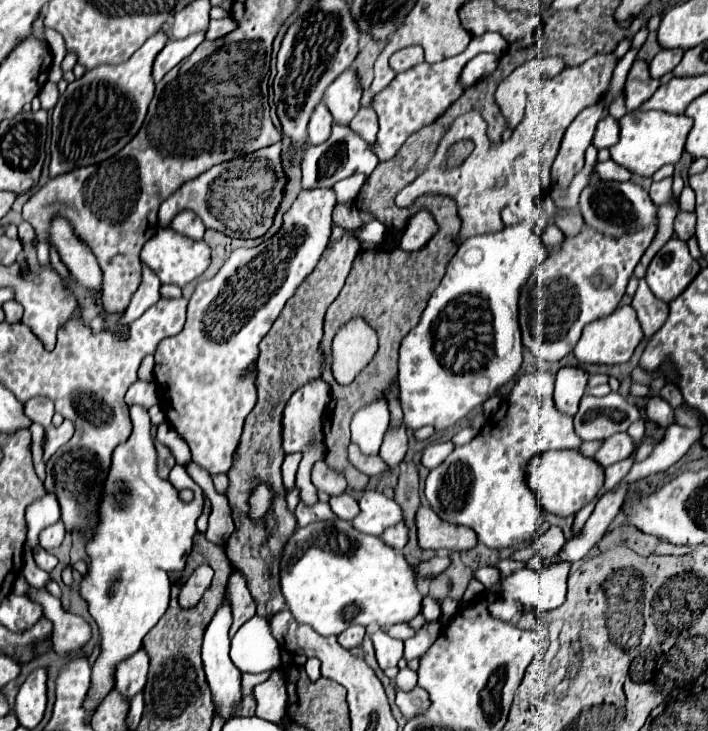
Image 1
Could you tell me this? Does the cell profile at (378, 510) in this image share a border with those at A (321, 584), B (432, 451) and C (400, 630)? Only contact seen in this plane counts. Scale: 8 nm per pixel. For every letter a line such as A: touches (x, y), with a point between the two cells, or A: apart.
A: touches (363, 531)
B: apart
C: apart

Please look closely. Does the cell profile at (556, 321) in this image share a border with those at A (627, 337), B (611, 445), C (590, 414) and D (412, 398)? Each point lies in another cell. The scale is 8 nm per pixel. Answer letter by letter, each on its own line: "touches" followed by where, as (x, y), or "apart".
A: touches (592, 322)
B: apart
C: apart
D: touches (519, 300)

